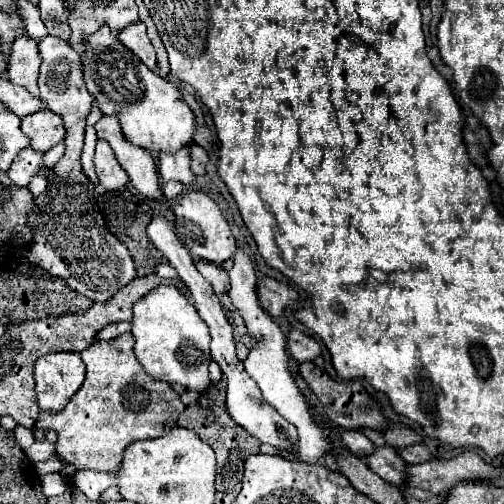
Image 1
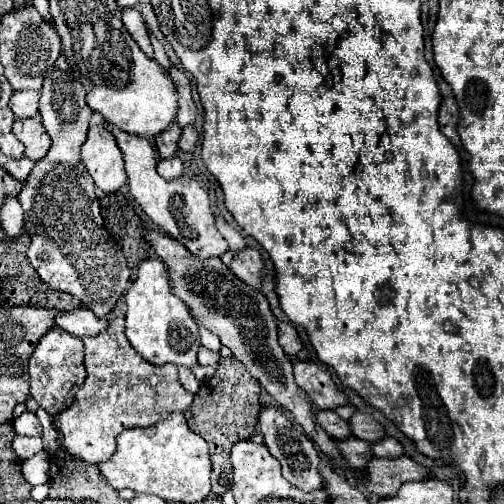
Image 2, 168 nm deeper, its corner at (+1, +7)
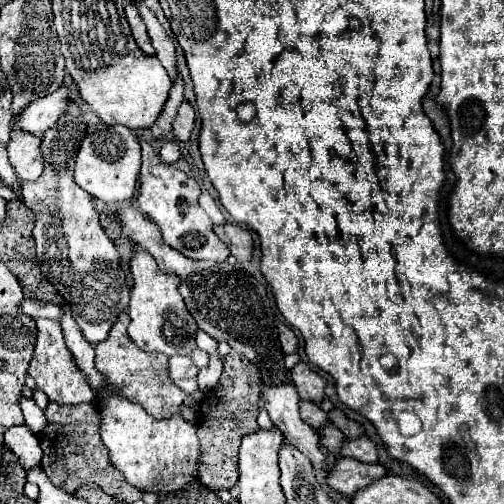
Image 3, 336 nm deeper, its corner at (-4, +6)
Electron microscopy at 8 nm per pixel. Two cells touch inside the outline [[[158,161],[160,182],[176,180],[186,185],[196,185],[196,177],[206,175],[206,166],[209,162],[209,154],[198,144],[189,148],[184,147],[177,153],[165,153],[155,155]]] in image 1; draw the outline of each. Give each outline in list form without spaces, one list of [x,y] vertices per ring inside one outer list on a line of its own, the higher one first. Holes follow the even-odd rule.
[[[193,144],[190,147],[190,157],[192,159],[191,168],[196,176],[206,175],[206,166],[209,162],[209,154],[206,150],[200,147],[198,144]]]
[[[184,147],[177,153],[165,153],[155,155],[158,161],[158,172],[160,182],[176,180],[186,185],[196,185],[196,175],[192,171],[190,148]]]

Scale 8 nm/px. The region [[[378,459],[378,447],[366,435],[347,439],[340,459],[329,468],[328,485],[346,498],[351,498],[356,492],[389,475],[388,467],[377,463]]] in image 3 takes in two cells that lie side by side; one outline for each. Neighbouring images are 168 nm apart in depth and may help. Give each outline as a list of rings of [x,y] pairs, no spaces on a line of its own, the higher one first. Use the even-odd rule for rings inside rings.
[[[363,435],[358,439],[347,439],[340,457],[352,457],[363,463],[376,463],[379,459],[379,450],[372,439]]]
[[[340,457],[334,467],[329,468],[327,482],[332,489],[351,498],[386,475],[389,475],[389,469],[380,463],[363,463],[352,457]]]

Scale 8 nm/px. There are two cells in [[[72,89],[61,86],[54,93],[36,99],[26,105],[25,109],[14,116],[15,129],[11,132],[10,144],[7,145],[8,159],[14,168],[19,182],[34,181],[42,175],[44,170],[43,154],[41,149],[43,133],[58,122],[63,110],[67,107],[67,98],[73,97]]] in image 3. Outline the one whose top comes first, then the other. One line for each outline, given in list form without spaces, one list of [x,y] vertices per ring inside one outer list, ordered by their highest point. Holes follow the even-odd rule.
[[[61,86],[54,93],[32,101],[22,112],[14,116],[15,128],[43,136],[47,129],[58,122],[63,110],[67,107],[67,98],[73,97],[71,91],[72,89]]]
[[[15,128],[7,145],[8,159],[19,182],[34,181],[44,170],[42,138]]]

